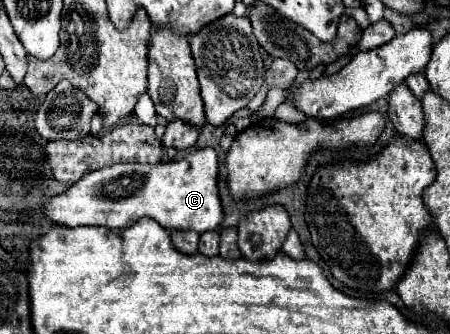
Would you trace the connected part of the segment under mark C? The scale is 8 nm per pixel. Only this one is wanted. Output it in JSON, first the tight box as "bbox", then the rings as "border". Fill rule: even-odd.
{"bbox":[43,147,223,231],"border":[[[205,147],[179,161],[157,165],[109,165],[85,175],[61,195],[47,199],[43,215],[65,227],[103,225],[109,229],[127,229],[141,217],[151,217],[167,231],[215,231],[223,221],[217,189],[217,153]]]}

